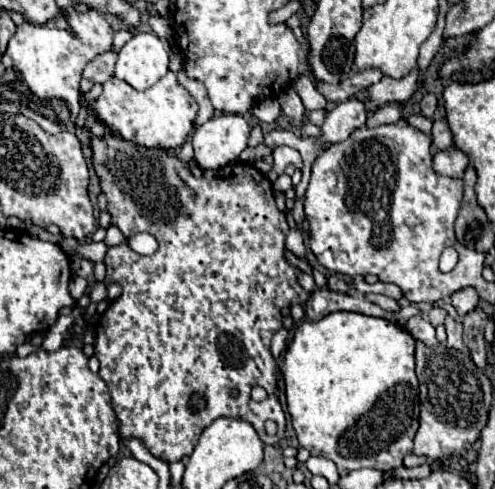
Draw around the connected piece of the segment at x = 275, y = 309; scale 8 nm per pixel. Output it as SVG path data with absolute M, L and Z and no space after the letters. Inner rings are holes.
M86 94L80 96L80 104L86 108L88 116L86 116L86 128L90 132L90 148L92 148L92 162L94 162L94 170L96 170L96 176L100 180L100 188L102 188L102 194L106 196L108 200L108 212L112 216L112 224L120 228L120 232L124 234L124 238L130 238L134 234L140 234L140 232L148 232L152 234L160 248L154 252L154 256L140 256L136 254L126 242L120 244L120 246L112 246L108 248L106 252L106 258L104 258L104 264L106 264L106 278L104 278L104 284L120 284L122 286L122 296L118 300L114 300L108 310L98 318L96 322L96 344L94 344L94 356L98 358L100 362L100 376L102 380L106 380L108 388L110 388L110 394L112 394L112 406L114 406L114 412L116 412L116 418L118 418L118 432L124 440L130 440L130 438L138 438L144 442L144 446L150 450L152 456L160 458L160 460L166 460L166 462L178 462L182 460L184 456L190 456L202 430L206 426L210 426L216 418L234 418L234 420L244 420L248 424L254 426L254 430L258 432L260 440L264 444L278 444L286 432L286 416L284 416L284 410L274 394L276 390L276 378L278 378L278 372L276 372L276 360L270 352L270 340L272 336L282 328L282 316L280 316L280 310L284 306L294 306L294 304L304 304L308 300L308 292L300 286L298 282L298 268L292 266L286 256L284 256L284 240L286 240L286 234L288 234L288 222L286 222L286 216L284 212L280 212L276 208L276 202L274 202L274 192L272 192L272 182L268 180L266 174L262 174L260 170L256 170L254 166L250 164L244 164L244 162L234 162L234 164L228 164L226 168L216 168L216 170L202 170L202 176L196 178L188 164L184 160L180 160L176 154L170 154L168 150L164 148L142 148L140 144L130 144L130 140L122 140L118 136L114 136L114 132L110 132L110 128L106 128L106 124L102 124L102 120L98 120L98 116L94 116L94 106L92 102L86 98ZM152 176L162 176L162 184L164 188L154 188L152 190ZM254 386L262 386L266 392L268 392L268 398L264 402L254 402L250 398L250 390ZM236 388L238 390L238 398L232 398L230 396L230 390ZM266 420L274 420L278 424L278 432L276 436L268 436L264 432L264 422Z

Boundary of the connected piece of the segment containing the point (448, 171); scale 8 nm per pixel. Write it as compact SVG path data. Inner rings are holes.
M450 148L446 152L436 152L432 162L434 172L450 178L462 178L466 166L468 166L468 156L456 148Z

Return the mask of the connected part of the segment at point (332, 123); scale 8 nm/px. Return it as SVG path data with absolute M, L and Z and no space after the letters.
M350 98L346 102L336 104L336 108L328 112L328 118L322 126L322 134L318 136L318 140L322 146L336 144L340 140L346 140L356 128L364 126L364 122L366 122L364 102L360 102L358 98Z

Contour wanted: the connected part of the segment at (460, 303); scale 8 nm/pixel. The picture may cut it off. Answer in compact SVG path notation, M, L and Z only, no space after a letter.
M462 288L452 294L452 306L458 310L460 316L466 316L478 306L478 292L474 288Z

